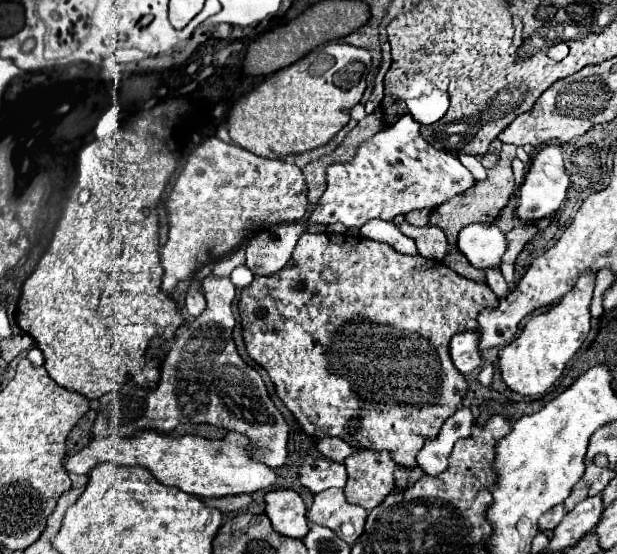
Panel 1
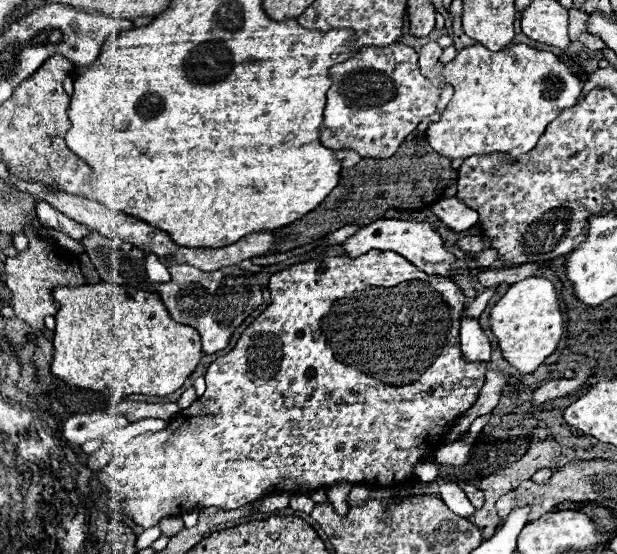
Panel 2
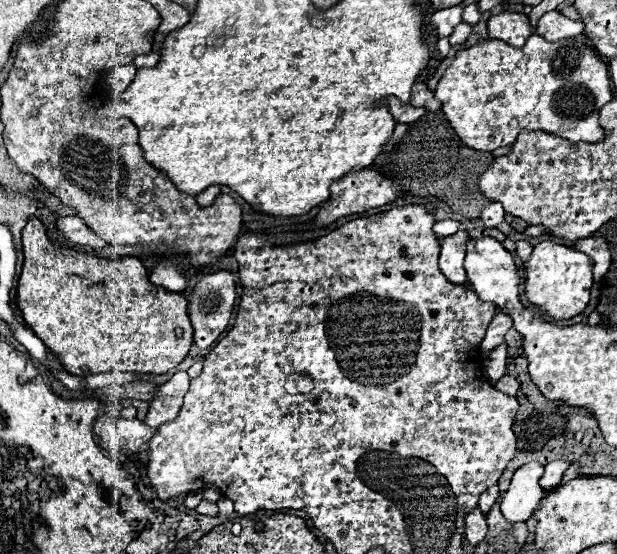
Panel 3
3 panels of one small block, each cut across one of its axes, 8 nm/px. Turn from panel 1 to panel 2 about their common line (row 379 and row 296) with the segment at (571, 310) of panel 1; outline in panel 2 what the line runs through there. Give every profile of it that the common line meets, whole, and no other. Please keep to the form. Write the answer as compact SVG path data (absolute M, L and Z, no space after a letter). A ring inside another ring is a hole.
M530 276L512 284L490 310L490 328L498 338L502 356L520 374L534 372L556 350L564 332L564 318L554 284L540 276Z

